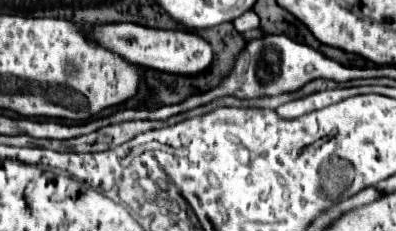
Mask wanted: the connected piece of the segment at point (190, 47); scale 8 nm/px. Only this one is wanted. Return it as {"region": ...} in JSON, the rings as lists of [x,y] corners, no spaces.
{"region":[[[103,24],[95,26],[91,30],[91,36],[97,38],[101,46],[117,52],[119,56],[123,54],[123,58],[125,60],[129,58],[129,62],[133,64],[171,74],[183,74],[183,76],[201,74],[213,64],[215,58],[211,44],[187,30],[155,30],[139,24]]]}

